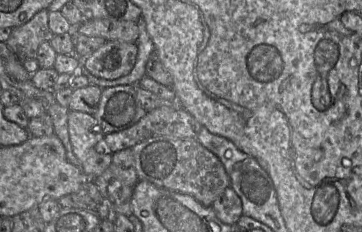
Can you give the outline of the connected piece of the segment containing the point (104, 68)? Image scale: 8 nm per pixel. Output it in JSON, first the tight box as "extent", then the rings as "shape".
{"extent":[82,40,137,79],"shape":[[[107,40],[82,61],[84,68],[94,76],[117,79],[131,72],[136,63],[137,53],[137,43]]]}

